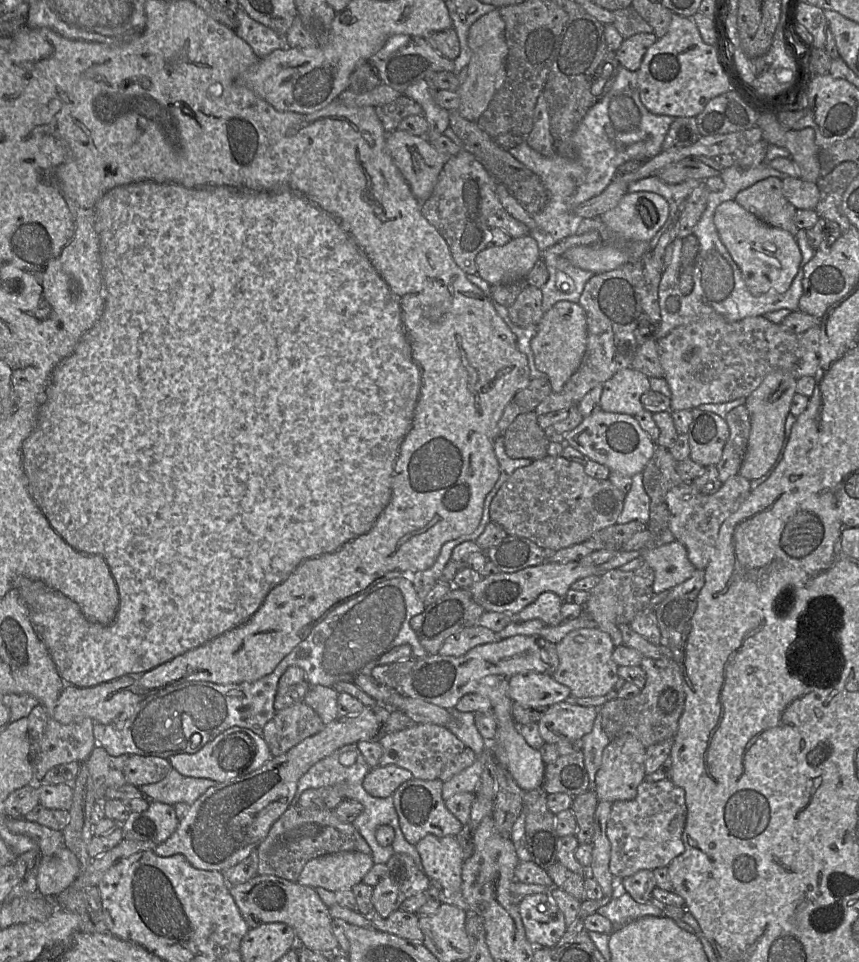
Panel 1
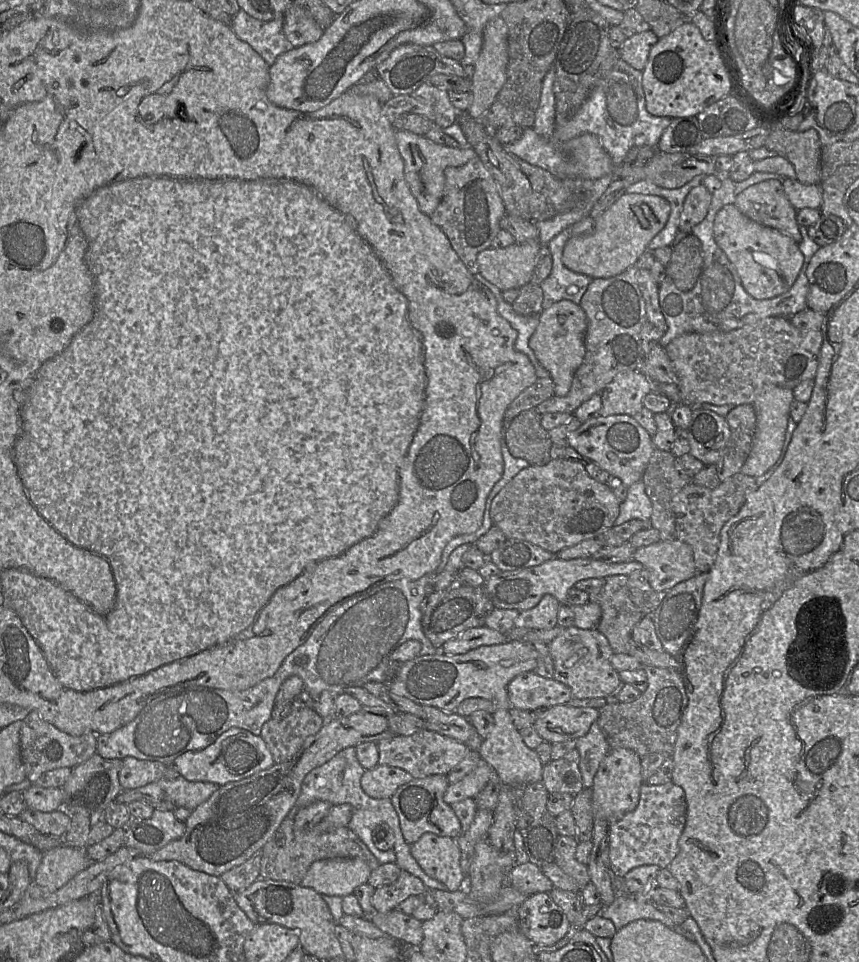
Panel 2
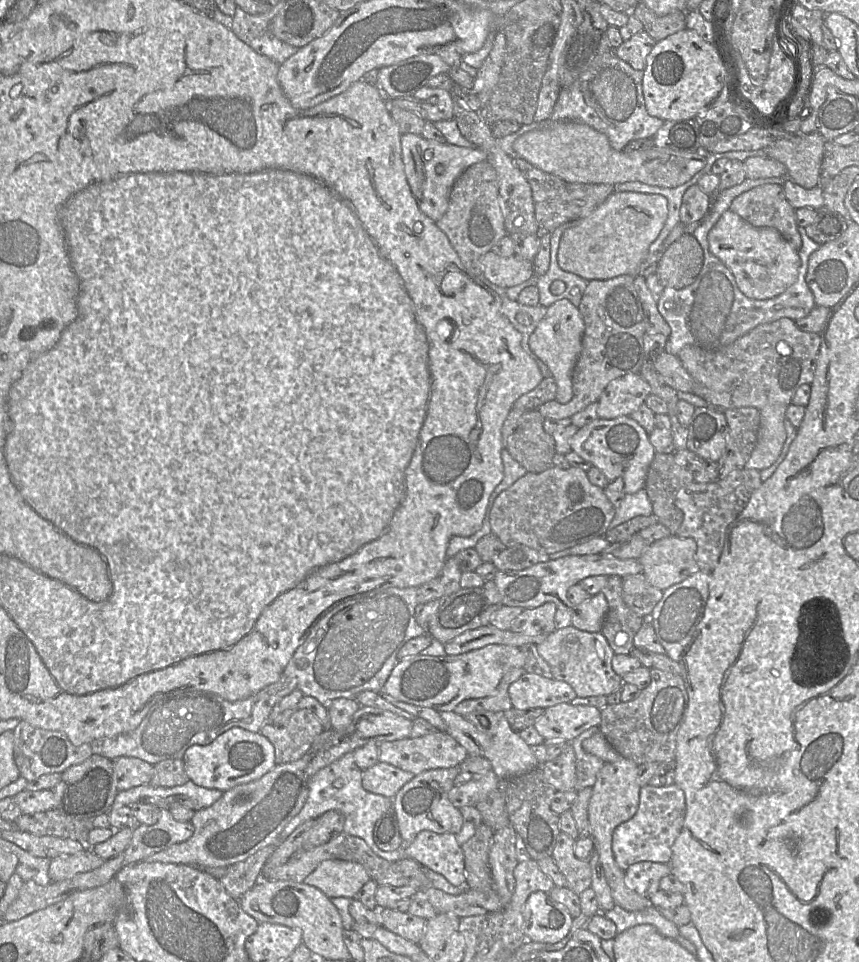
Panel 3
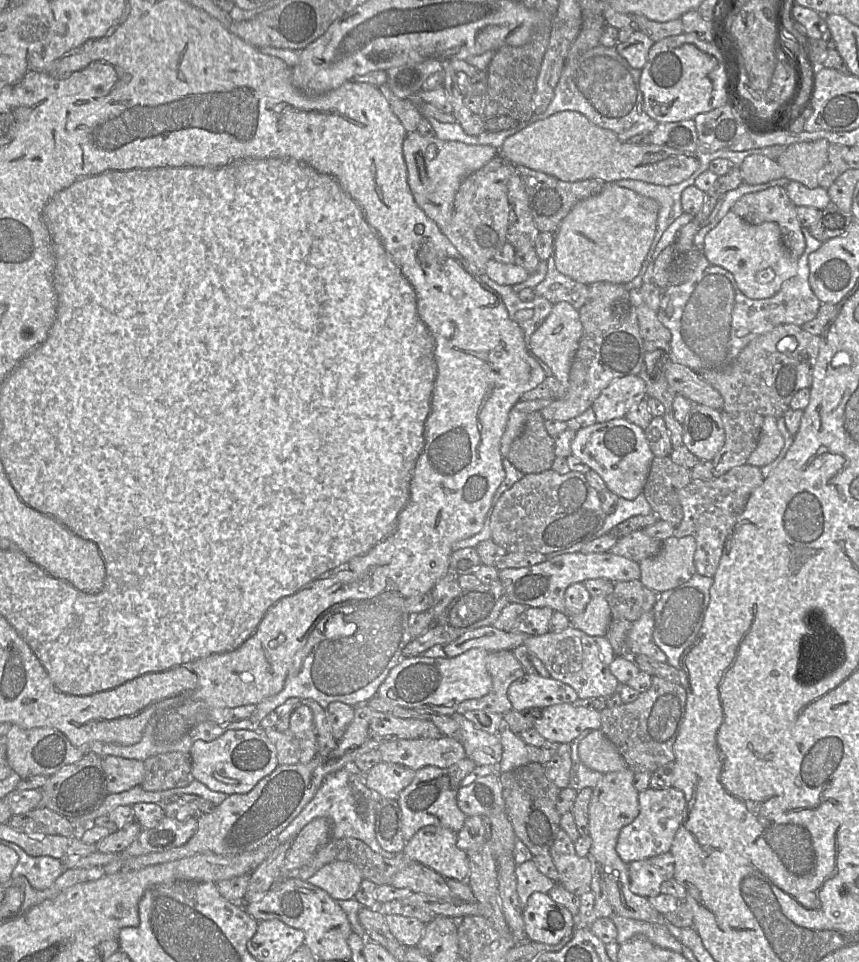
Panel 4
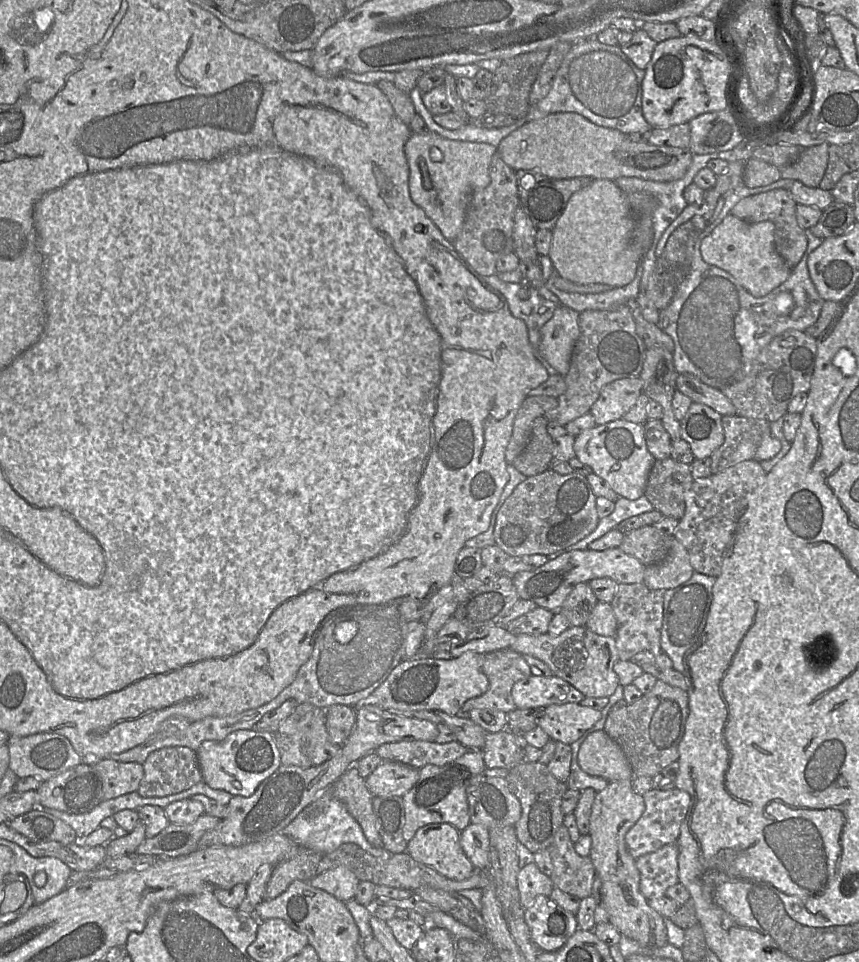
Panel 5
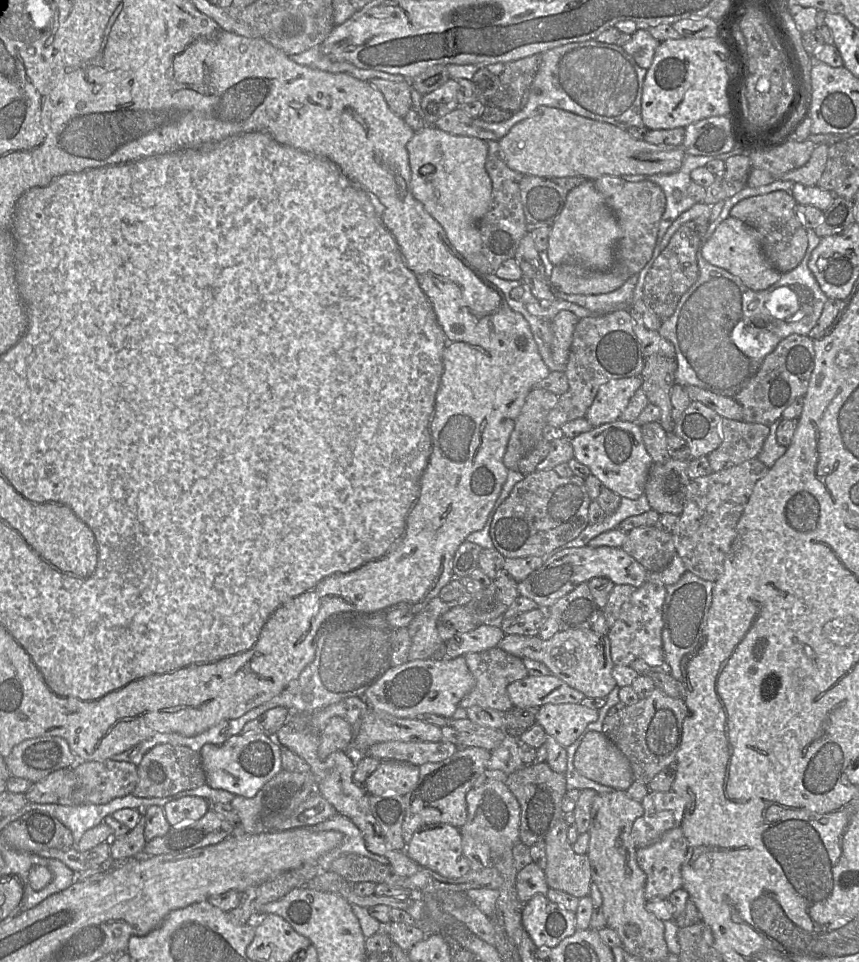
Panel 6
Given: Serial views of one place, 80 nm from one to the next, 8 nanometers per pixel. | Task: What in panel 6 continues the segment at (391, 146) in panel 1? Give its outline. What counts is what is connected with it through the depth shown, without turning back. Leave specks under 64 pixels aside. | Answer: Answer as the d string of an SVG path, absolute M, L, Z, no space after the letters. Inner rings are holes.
M426 125L414 132L407 143L407 153L413 196L443 227L453 247L470 262L470 258L481 253L478 223L492 200L492 182L485 168L488 142Z

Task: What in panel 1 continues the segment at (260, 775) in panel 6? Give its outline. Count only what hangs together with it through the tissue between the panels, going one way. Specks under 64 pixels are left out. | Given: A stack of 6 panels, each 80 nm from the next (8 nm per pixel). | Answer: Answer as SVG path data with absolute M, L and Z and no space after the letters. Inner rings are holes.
M233 726L220 733L196 753L181 753L171 756L168 760L172 768L183 776L208 778L218 784L253 772L272 757L262 736L248 728Z

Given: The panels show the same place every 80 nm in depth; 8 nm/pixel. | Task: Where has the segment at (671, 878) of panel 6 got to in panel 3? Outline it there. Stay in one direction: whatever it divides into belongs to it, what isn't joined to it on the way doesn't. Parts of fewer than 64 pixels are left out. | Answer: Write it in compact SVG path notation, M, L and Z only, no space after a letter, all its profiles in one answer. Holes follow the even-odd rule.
M643 861L631 865L625 871L625 882L629 889L641 897L649 898L660 889L661 878L669 874L669 864Z

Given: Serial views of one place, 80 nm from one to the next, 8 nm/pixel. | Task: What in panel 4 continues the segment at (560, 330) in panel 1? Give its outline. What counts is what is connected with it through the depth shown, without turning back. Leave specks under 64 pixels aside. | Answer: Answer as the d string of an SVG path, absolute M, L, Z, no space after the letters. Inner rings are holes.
M561 301L553 305L548 317L530 337L533 353L549 366L553 376L560 382L559 398L563 398L567 393L570 368L582 333L579 311L568 302Z

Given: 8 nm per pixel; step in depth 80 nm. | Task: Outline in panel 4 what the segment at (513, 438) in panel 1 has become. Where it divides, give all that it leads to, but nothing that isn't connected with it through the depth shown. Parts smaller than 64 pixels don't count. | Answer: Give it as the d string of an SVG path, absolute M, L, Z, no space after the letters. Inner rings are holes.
M540 412L527 416L523 432L511 444L508 460L524 474L535 474L552 468L555 442L544 425Z

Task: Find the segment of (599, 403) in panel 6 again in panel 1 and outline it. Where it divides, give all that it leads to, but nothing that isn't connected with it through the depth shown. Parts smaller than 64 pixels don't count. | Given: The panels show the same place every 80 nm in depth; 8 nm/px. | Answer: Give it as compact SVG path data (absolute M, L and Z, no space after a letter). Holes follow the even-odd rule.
M632 367L622 369L602 385L601 410L631 416L644 410L641 396L650 390L650 380L640 371Z

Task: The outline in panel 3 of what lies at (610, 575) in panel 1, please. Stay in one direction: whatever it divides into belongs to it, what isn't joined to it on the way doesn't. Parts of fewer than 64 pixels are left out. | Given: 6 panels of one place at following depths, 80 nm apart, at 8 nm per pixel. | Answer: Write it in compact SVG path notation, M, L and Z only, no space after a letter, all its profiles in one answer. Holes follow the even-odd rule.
M609 576L602 592L608 602L608 611L601 629L615 654L630 654L633 640L645 620L633 612L623 599L623 577Z

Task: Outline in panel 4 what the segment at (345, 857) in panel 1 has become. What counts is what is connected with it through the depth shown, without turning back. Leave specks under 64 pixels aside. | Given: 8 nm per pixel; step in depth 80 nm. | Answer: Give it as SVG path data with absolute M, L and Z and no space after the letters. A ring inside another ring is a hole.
M335 861L324 865L308 883L325 890L333 899L349 900L355 897L363 876L350 862Z

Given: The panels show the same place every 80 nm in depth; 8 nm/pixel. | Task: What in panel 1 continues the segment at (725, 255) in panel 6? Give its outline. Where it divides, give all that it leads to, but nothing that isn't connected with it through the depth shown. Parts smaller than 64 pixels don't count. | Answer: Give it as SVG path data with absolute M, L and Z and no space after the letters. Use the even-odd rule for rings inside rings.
M735 200L719 204L713 220L722 243L739 267L746 287L752 295L784 293L789 289L802 260L801 251L792 234L764 223Z

